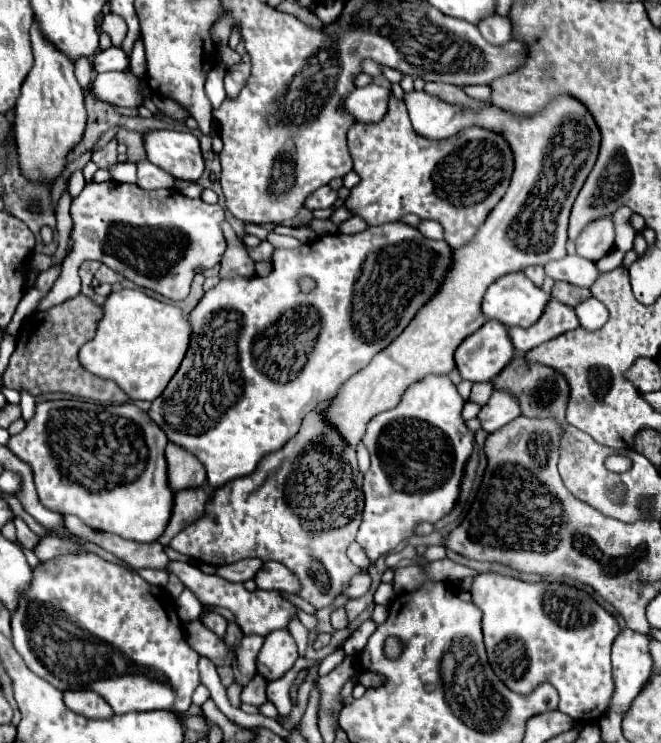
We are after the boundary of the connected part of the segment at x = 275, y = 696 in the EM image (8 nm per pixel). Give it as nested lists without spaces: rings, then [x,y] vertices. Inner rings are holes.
[[[299,657],[293,668],[282,678],[268,683],[266,690],[267,699],[275,705],[280,715],[288,716],[291,712],[292,703],[290,701],[289,692],[296,675],[301,669],[309,668],[313,666],[314,663],[312,660]]]

